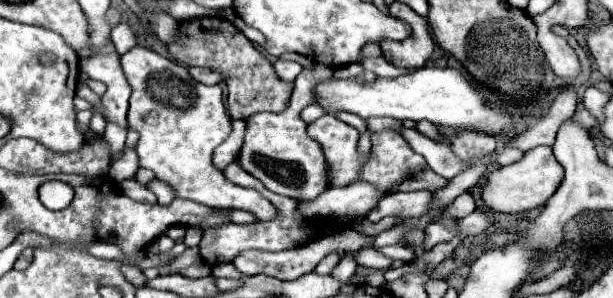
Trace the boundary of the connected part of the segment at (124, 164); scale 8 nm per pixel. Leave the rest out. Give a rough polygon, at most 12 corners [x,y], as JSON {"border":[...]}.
{"border":[[126,148],[110,164],[114,182],[132,178],[138,170],[136,150]]}

